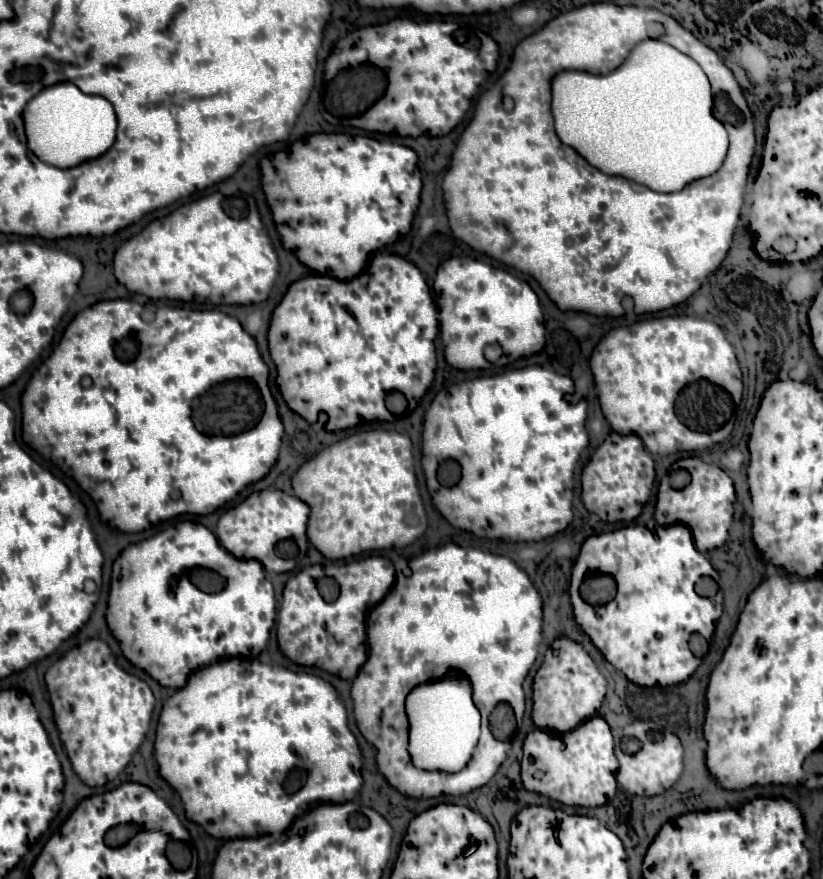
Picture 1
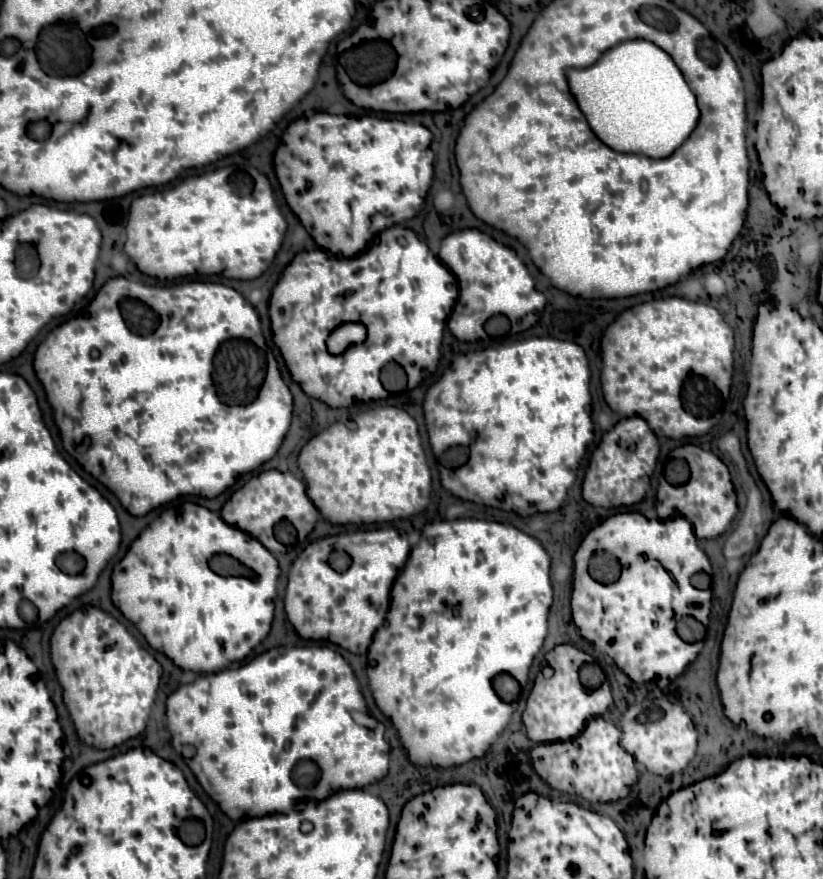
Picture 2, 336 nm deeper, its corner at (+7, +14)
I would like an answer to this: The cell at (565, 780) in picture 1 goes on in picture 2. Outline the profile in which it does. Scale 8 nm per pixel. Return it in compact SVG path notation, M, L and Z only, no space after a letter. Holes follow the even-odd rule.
M604 718L590 720L574 740L536 744L530 750L530 758L536 774L552 788L580 794L582 798L592 802L620 800L636 782L634 758L624 748L620 748L618 728Z

